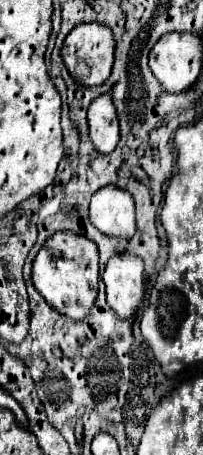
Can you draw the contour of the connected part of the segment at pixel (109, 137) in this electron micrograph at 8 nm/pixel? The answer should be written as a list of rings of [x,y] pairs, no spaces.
[[[104,93],[102,97],[96,97],[90,103],[88,123],[90,123],[90,137],[96,149],[100,153],[112,153],[112,149],[120,141],[120,123],[110,93]]]

